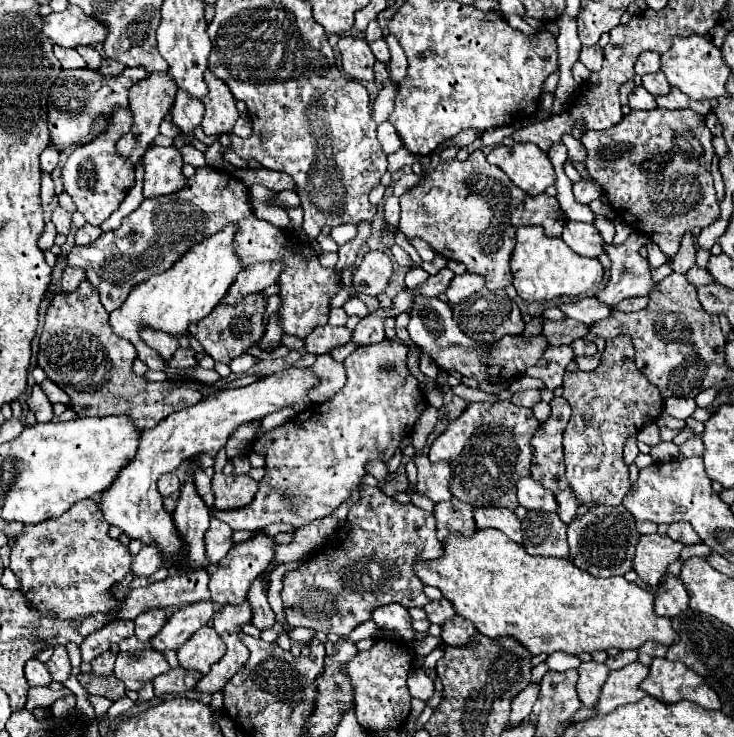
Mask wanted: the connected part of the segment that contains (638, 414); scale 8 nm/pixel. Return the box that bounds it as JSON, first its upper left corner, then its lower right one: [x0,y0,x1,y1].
[564,335,662,507]

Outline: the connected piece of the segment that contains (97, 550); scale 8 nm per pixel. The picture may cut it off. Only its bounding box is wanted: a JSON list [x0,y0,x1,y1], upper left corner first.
[10,499,132,619]

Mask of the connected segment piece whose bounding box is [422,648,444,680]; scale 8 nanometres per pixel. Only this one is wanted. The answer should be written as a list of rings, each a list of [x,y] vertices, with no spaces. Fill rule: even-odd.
[[[442,648],[434,649],[429,655],[424,658],[423,669],[425,673],[433,680],[436,678],[435,665],[438,659],[444,655]]]

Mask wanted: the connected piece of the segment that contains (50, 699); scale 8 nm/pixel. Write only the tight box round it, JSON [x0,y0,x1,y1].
[24,687,70,711]

